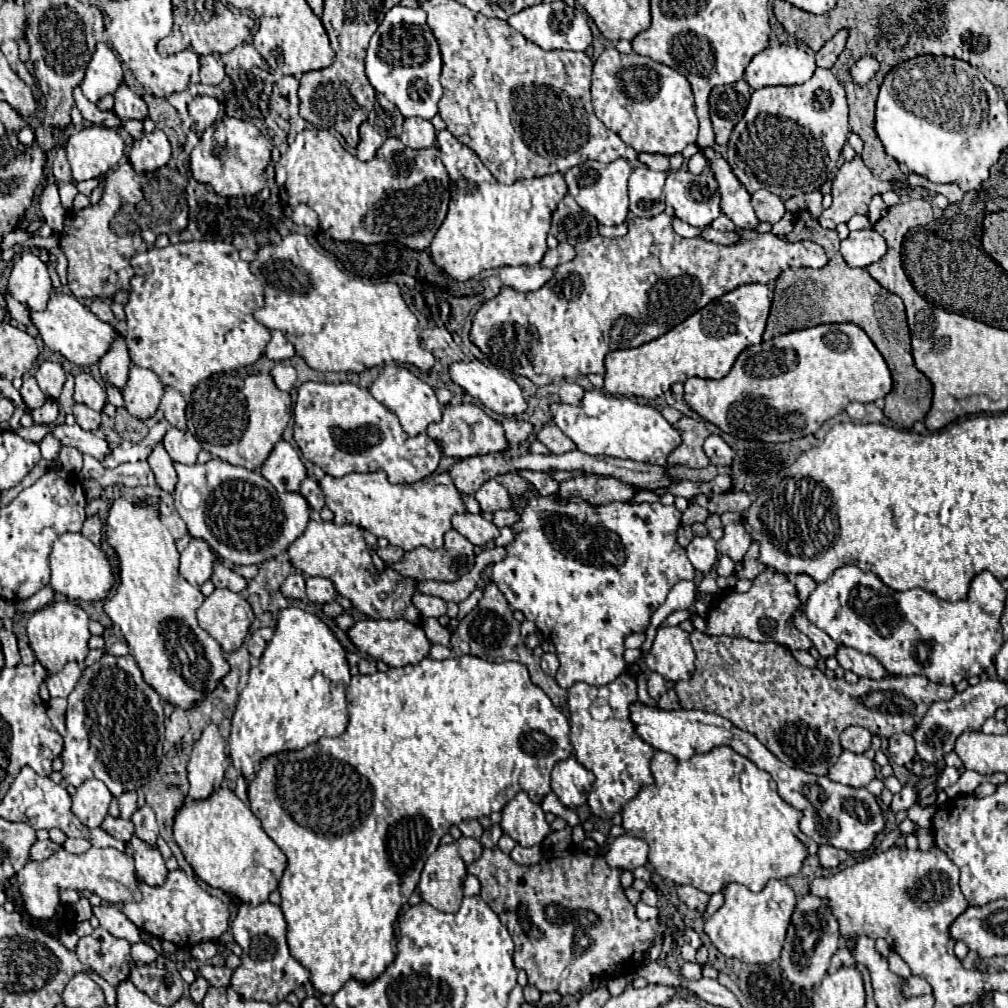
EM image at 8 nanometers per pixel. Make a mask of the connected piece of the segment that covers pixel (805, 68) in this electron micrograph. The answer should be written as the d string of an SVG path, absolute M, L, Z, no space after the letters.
M789 44L767 46L745 68L747 84L757 90L765 86L793 86L807 82L815 72L815 58L811 52Z

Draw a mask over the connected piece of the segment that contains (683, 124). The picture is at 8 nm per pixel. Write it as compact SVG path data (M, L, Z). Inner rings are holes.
M605 48L593 64L591 100L595 116L635 152L671 156L697 140L699 126L687 78L649 56L621 54L615 48Z

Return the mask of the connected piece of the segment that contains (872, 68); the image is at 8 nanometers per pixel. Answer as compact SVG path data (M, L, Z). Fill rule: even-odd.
M863 56L853 64L853 82L865 84L875 76L877 70L879 70L879 62L873 56Z

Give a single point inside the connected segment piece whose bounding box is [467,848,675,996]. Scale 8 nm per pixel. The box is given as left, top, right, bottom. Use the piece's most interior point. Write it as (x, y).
(568, 916)

